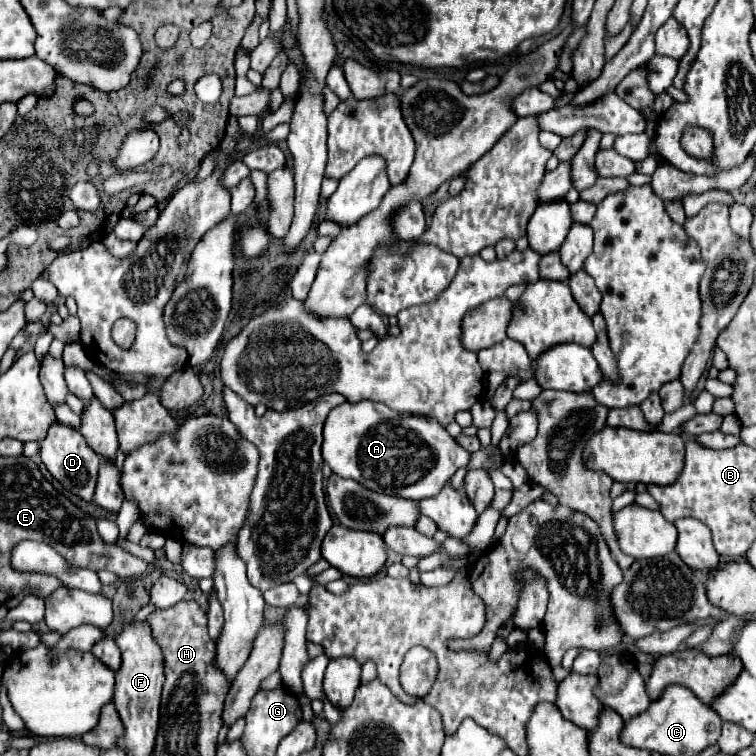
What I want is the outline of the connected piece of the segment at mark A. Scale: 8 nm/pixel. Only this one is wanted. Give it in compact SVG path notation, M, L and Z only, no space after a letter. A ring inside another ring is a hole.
M345 401L341 407L335 407L327 415L323 437L325 437L323 459L333 473L337 473L339 477L355 479L357 483L361 483L371 491L395 495L411 501L421 501L437 495L455 475L455 471L465 467L469 461L469 451L461 449L459 443L455 443L455 439L447 433L443 425L439 425L437 419L419 417L419 415L401 415L385 407L383 403L375 403L375 401L361 401L361 403Z

